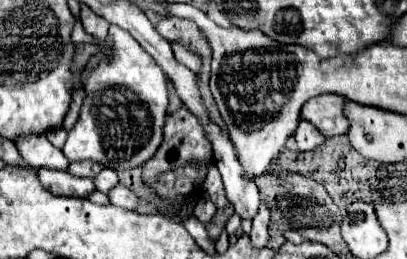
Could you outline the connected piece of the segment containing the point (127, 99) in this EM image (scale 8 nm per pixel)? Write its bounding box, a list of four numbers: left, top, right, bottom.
[61,27,169,171]

